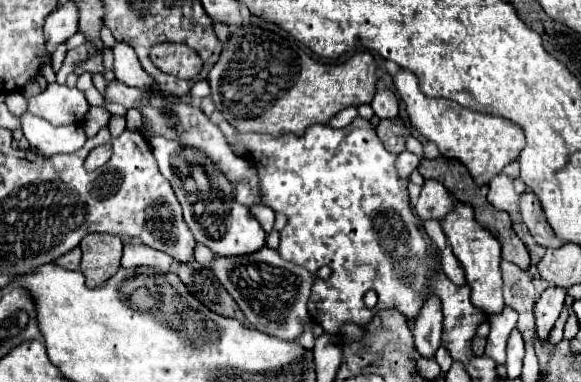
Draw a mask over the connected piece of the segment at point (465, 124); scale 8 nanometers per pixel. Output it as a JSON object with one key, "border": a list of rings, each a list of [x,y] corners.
{"border":[[[401,70],[393,80],[395,80],[395,86],[397,86],[401,100],[407,106],[407,114],[409,114],[411,124],[425,138],[435,142],[439,152],[445,158],[453,158],[453,160],[459,160],[461,164],[465,164],[471,178],[479,186],[489,184],[489,180],[493,176],[501,174],[501,170],[507,164],[511,164],[513,160],[519,158],[519,152],[525,146],[525,134],[513,122],[503,120],[499,116],[491,116],[491,114],[463,108],[457,102],[451,102],[445,98],[429,98],[419,90],[417,76],[409,70]]]}

